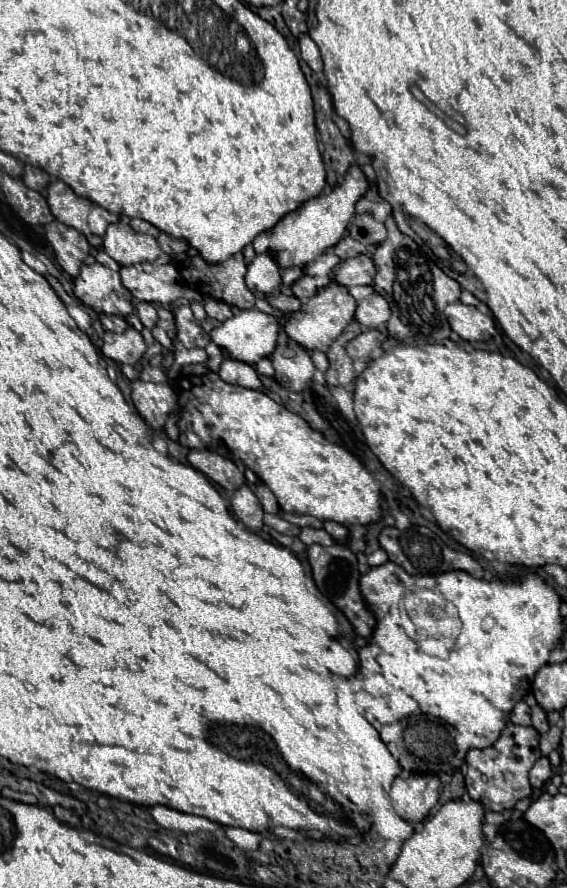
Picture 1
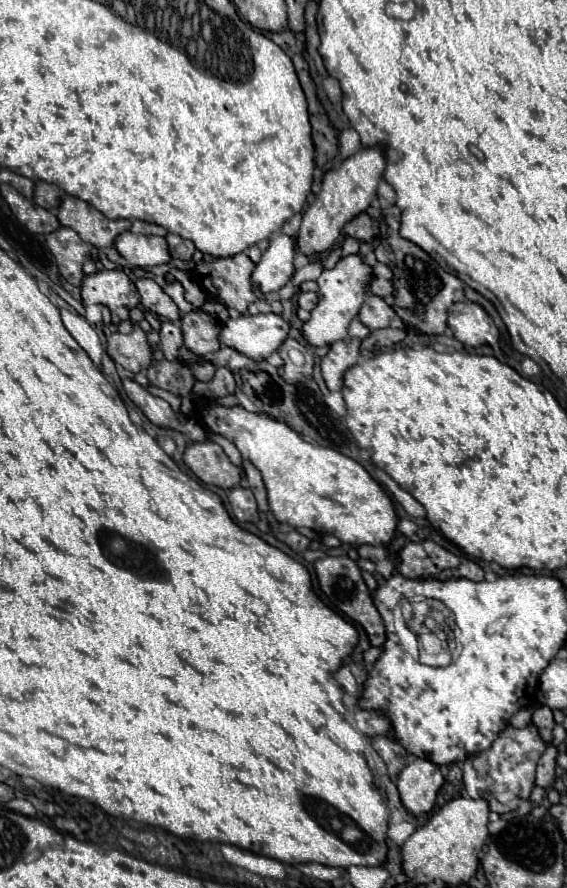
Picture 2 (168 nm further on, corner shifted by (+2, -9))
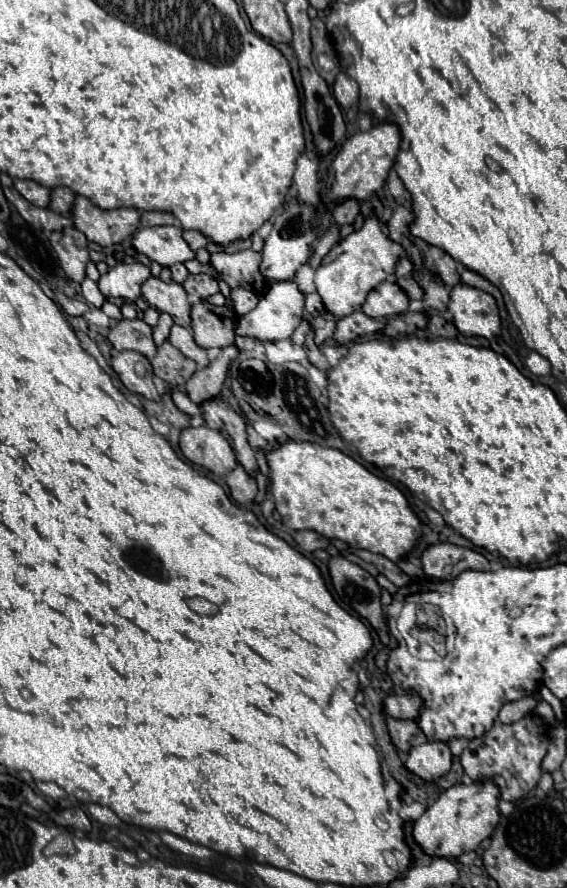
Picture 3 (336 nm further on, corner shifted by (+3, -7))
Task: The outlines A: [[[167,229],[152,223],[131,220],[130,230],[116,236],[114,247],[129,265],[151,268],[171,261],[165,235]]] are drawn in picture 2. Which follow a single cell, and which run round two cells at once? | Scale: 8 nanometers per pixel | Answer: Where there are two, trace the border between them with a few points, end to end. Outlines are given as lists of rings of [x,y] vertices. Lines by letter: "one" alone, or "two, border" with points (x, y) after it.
A: two, border (129, 231), (147, 234), (164, 237)

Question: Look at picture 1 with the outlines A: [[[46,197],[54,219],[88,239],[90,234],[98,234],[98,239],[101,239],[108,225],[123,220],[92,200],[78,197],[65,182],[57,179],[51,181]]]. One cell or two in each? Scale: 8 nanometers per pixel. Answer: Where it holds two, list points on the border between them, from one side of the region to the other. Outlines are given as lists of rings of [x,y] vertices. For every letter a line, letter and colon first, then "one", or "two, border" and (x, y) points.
A: one

